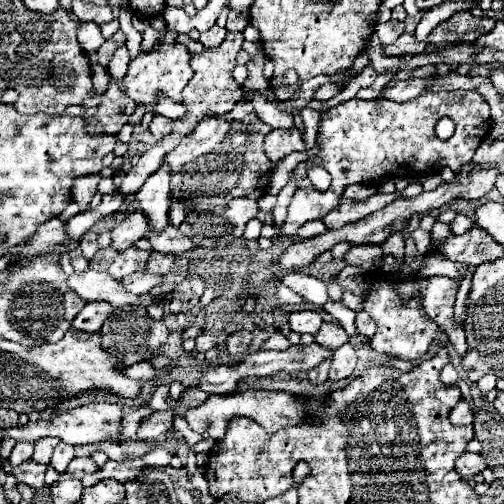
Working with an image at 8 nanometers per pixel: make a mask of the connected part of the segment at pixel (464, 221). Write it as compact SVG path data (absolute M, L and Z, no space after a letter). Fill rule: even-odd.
M456 215L456 217L450 221L450 231L452 231L454 235L462 235L462 233L466 233L468 229L472 229L472 221L470 221L470 217L466 217L466 215Z

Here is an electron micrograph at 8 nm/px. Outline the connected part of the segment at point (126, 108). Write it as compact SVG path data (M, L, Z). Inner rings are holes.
M118 85L110 87L108 93L100 99L96 115L86 119L86 131L90 135L116 135L134 113L134 109L136 105L132 105L132 101L124 97Z

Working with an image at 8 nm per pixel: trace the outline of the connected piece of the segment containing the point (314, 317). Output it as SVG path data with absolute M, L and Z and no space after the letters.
M296 311L296 313L290 313L288 325L292 331L316 335L322 325L322 317L318 311Z

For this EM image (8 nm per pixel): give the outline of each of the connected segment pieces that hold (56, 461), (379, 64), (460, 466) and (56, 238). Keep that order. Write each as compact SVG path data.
M60 443L52 455L52 461L50 465L58 471L58 473L64 473L68 469L68 463L74 459L74 447L72 445L64 445Z
M377 46L375 48L367 49L368 58L371 61L371 65L374 70L381 74L386 71L393 71L400 63L400 58L397 56L386 57L383 54L383 48L381 46Z
M464 453L458 457L456 461L456 471L462 479L468 479L468 477L474 477L478 473L482 473L486 469L486 461L480 453Z
M52 219L48 223L44 223L40 227L40 233L36 233L36 241L32 241L32 245L24 245L20 247L20 255L24 257L34 257L34 255L42 255L46 253L50 247L54 245L64 245L66 251L72 251L78 247L78 239L72 239L66 233L66 225L60 219Z

